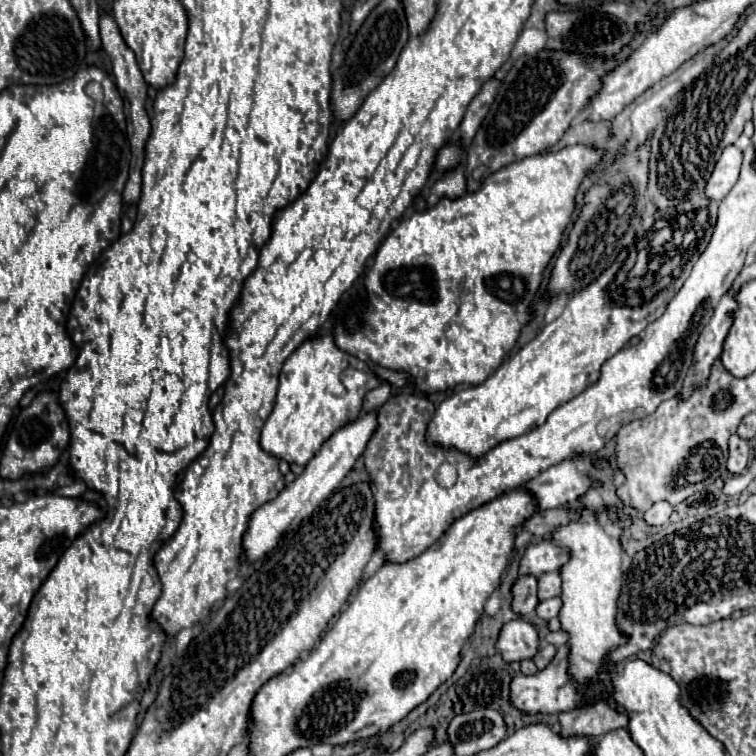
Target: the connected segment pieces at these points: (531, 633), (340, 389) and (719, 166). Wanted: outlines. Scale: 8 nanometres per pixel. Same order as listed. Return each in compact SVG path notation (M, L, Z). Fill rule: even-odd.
M516 619L502 627L498 637L498 651L504 657L504 661L512 663L512 661L534 659L538 649L540 649L538 631L528 621Z
M330 329L308 339L286 359L282 367L276 405L260 437L262 449L276 459L304 467L334 431L360 415L366 391L378 387L378 383L382 381L370 373L370 367L364 361L334 345Z
M736 145L726 147L706 183L706 195L714 201L722 201L738 181L740 165L742 165L742 151Z

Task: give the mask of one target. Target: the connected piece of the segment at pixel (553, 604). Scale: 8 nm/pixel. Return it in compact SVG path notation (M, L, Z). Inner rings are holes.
M554 597L554 599L546 599L546 601L540 601L540 605L536 607L536 613L542 617L542 619L552 619L560 613L562 609L562 599L560 597Z

